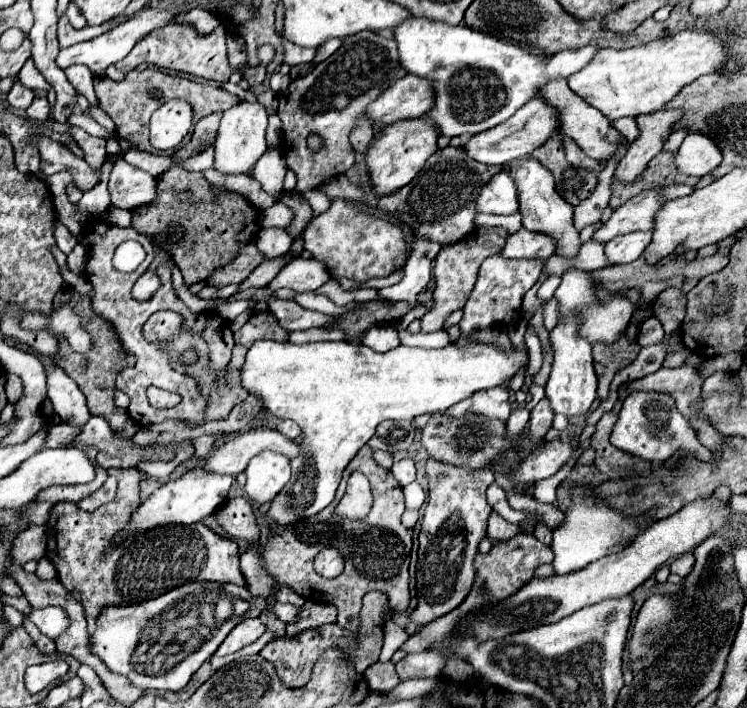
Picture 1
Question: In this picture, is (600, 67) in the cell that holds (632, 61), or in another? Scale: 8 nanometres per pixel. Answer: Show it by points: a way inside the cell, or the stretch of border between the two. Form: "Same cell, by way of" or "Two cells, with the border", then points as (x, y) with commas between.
Same cell, by way of (613, 68)

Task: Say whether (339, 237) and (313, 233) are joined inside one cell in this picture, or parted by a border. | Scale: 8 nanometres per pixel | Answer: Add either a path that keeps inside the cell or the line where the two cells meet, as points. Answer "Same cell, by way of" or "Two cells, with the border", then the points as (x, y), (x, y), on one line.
Same cell, by way of (326, 241)

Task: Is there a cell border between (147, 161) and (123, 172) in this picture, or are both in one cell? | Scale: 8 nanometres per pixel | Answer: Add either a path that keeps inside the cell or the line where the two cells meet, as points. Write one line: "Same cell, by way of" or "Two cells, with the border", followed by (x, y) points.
Two cells, with the border (122, 155), (134, 167), (139, 167), (157, 178)

